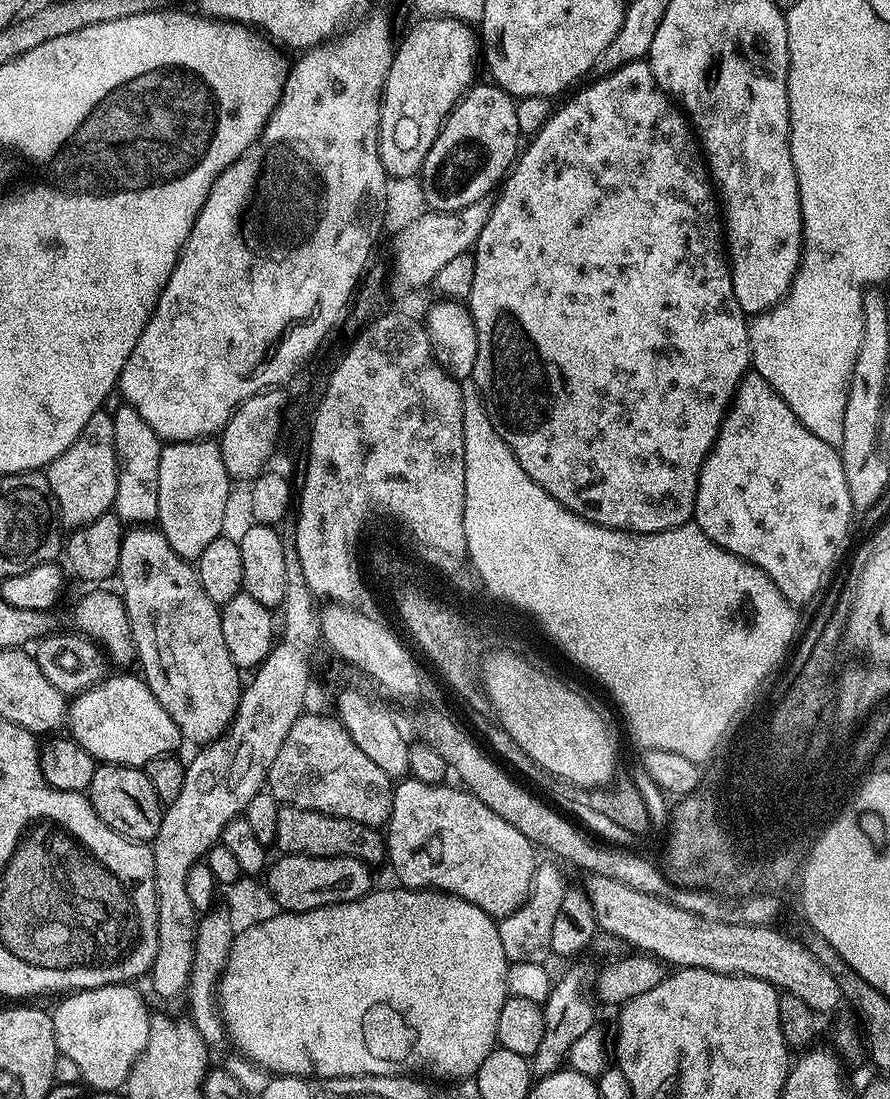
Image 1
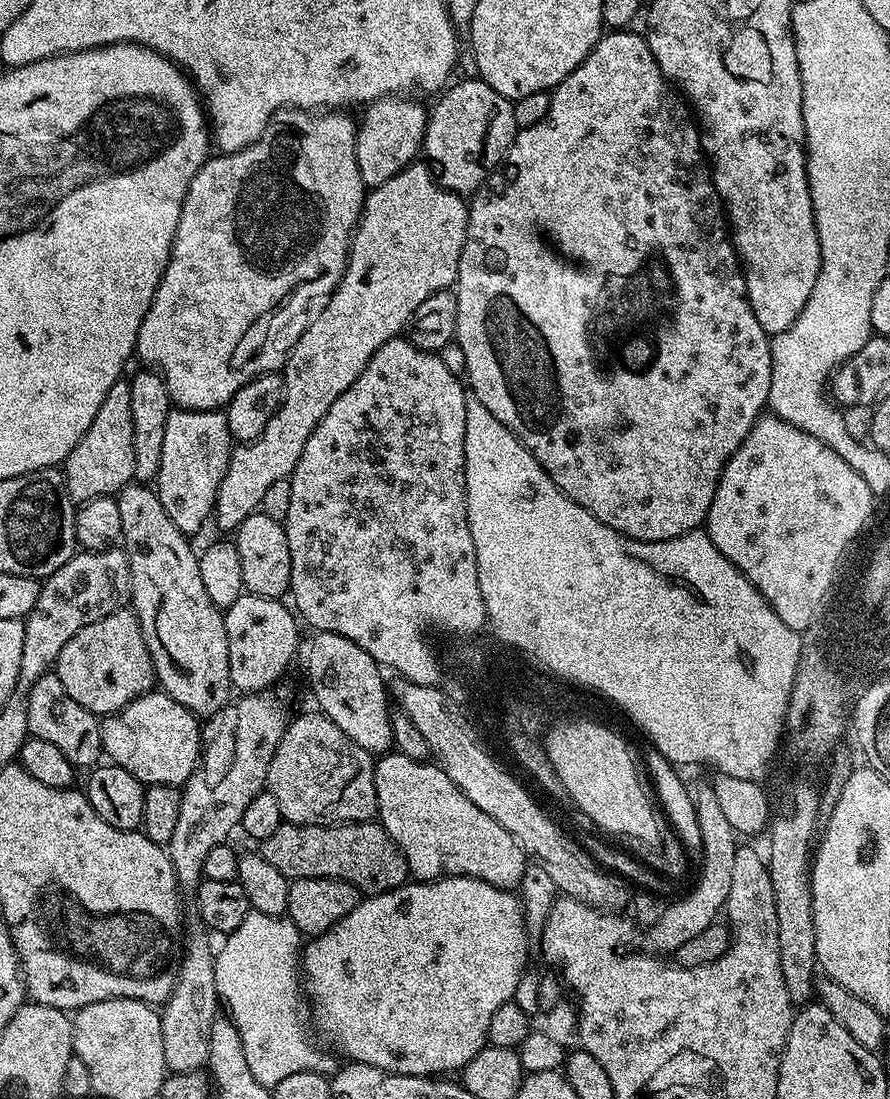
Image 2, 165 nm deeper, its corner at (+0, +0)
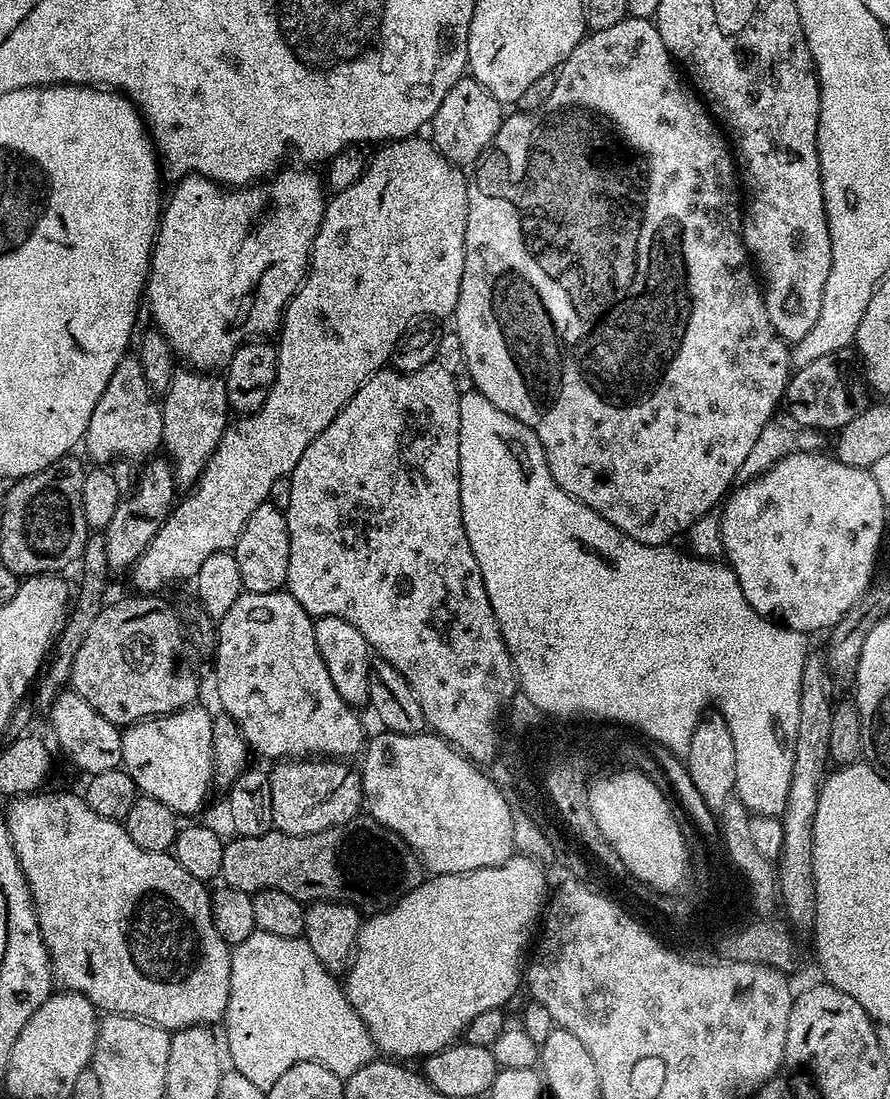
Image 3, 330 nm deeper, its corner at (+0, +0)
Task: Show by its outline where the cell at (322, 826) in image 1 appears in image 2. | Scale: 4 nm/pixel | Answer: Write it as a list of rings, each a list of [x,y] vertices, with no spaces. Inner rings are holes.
[[[281,822],[278,830],[274,830],[274,834],[270,834],[270,838],[259,841],[258,851],[262,858],[266,858],[266,862],[270,862],[270,866],[274,866],[274,870],[278,870],[278,874],[282,874],[288,881],[297,880],[298,878],[330,878],[331,880],[349,880],[352,885],[361,894],[368,896],[377,896],[383,892],[389,892],[395,888],[401,888],[402,885],[409,883],[410,873],[408,871],[408,863],[402,854],[400,847],[394,842],[394,838],[388,836],[388,831],[380,827],[376,822],[357,822],[355,824],[289,824]]]

